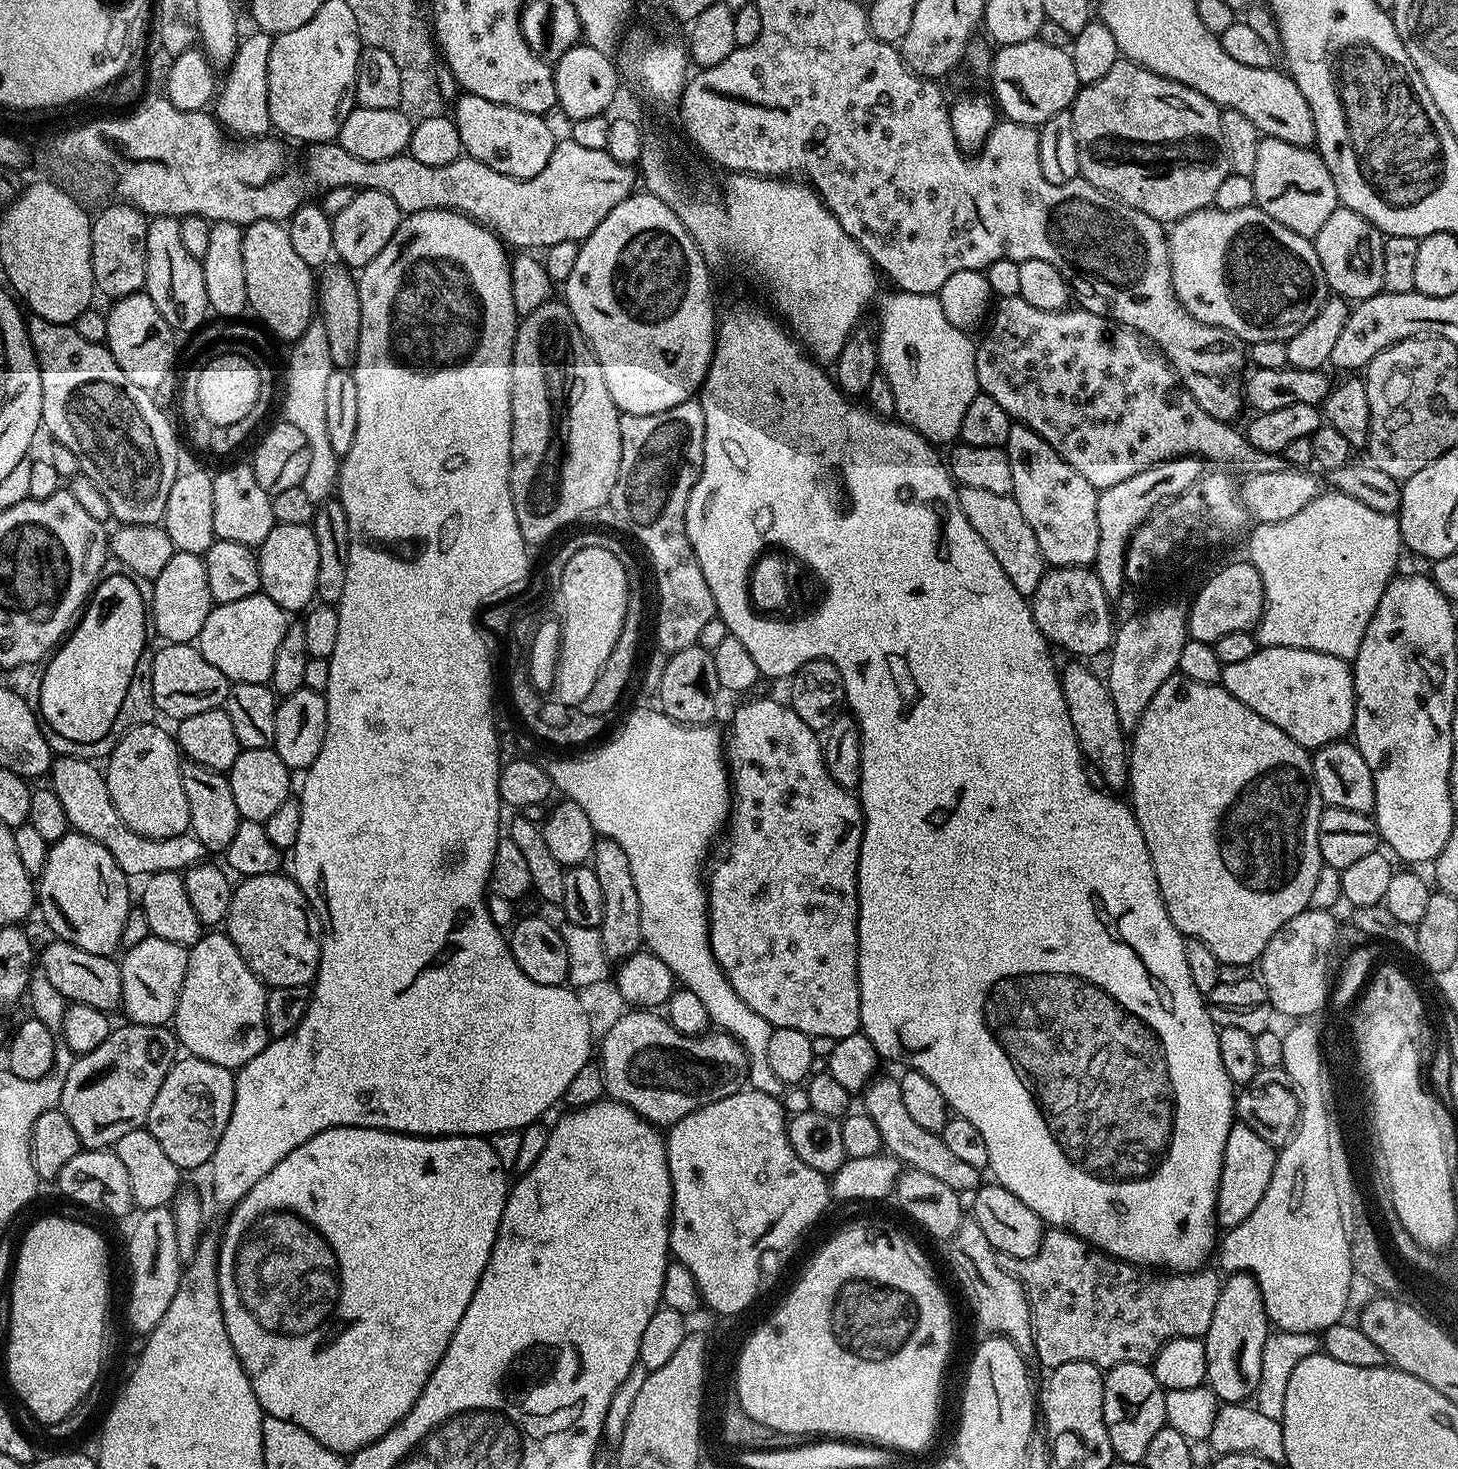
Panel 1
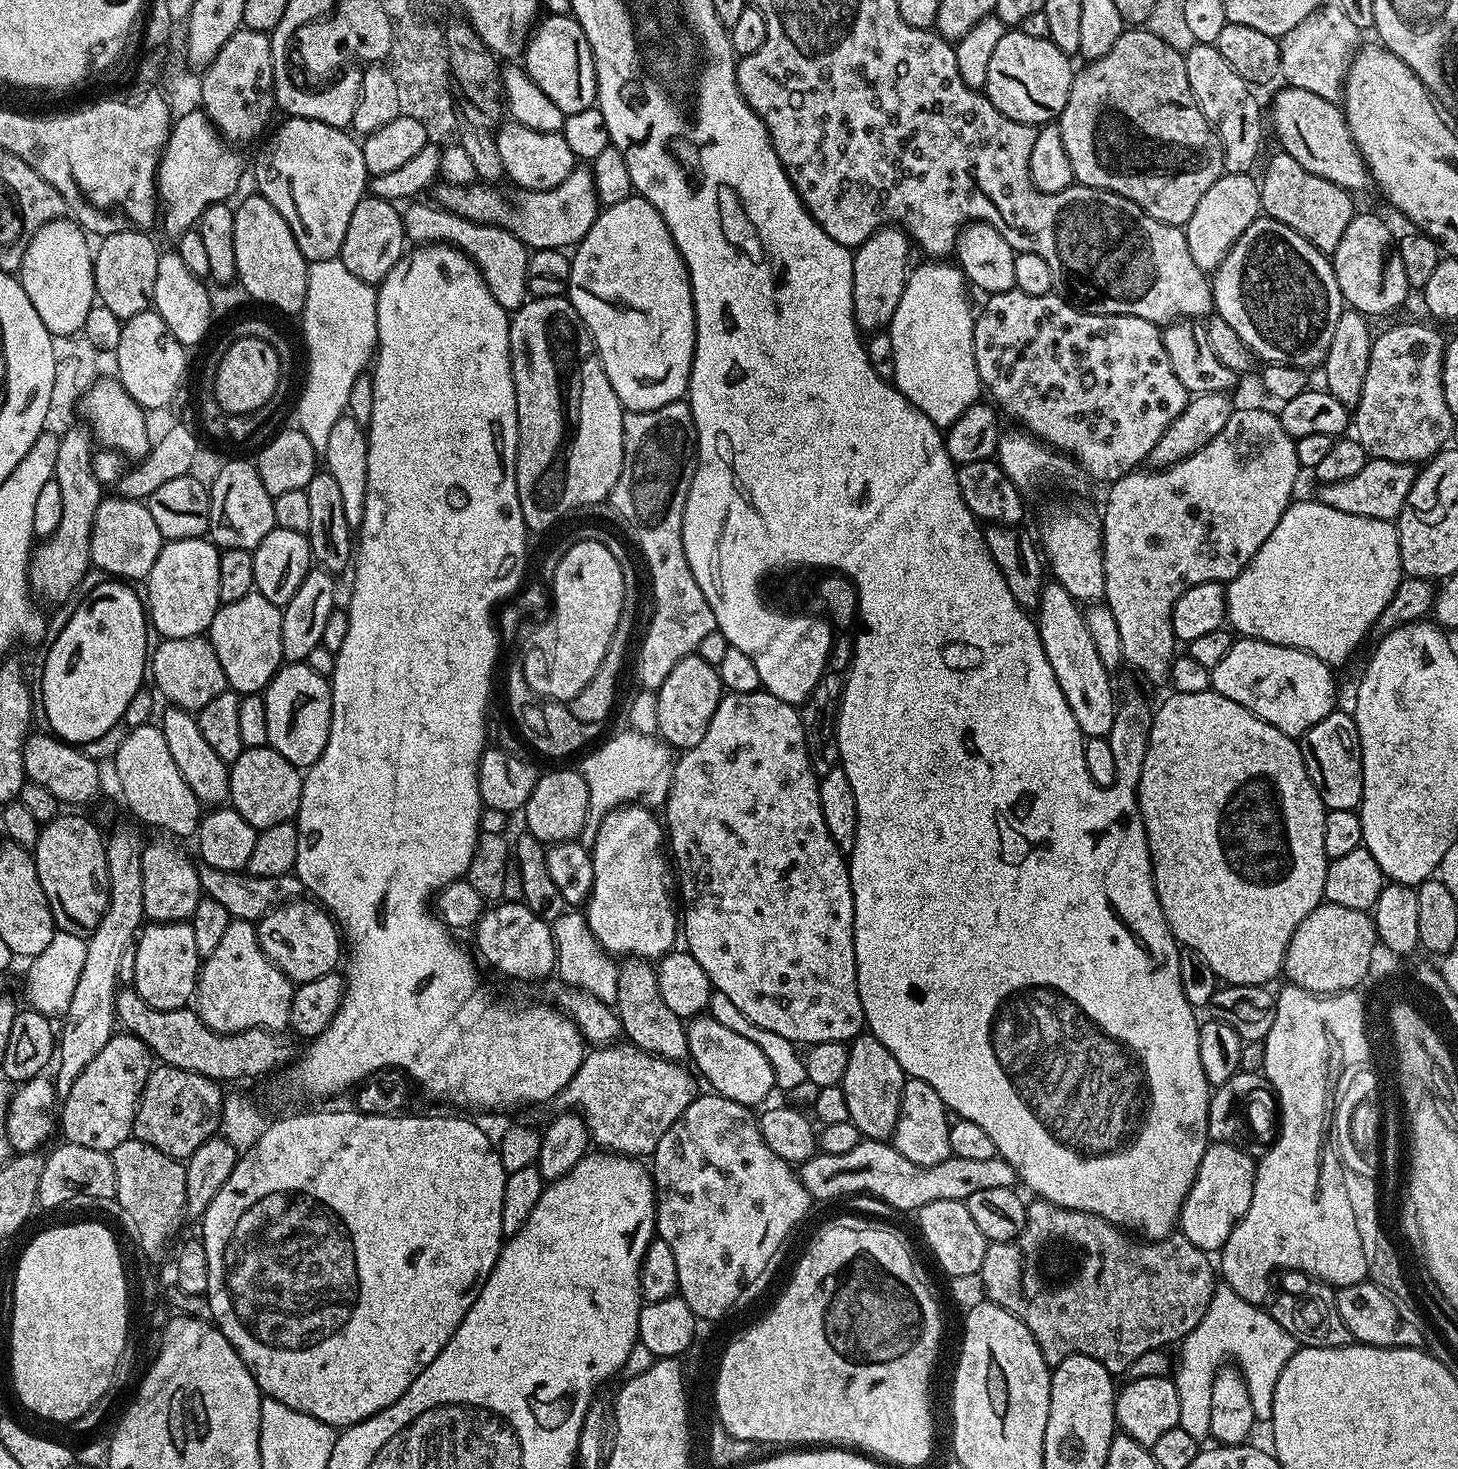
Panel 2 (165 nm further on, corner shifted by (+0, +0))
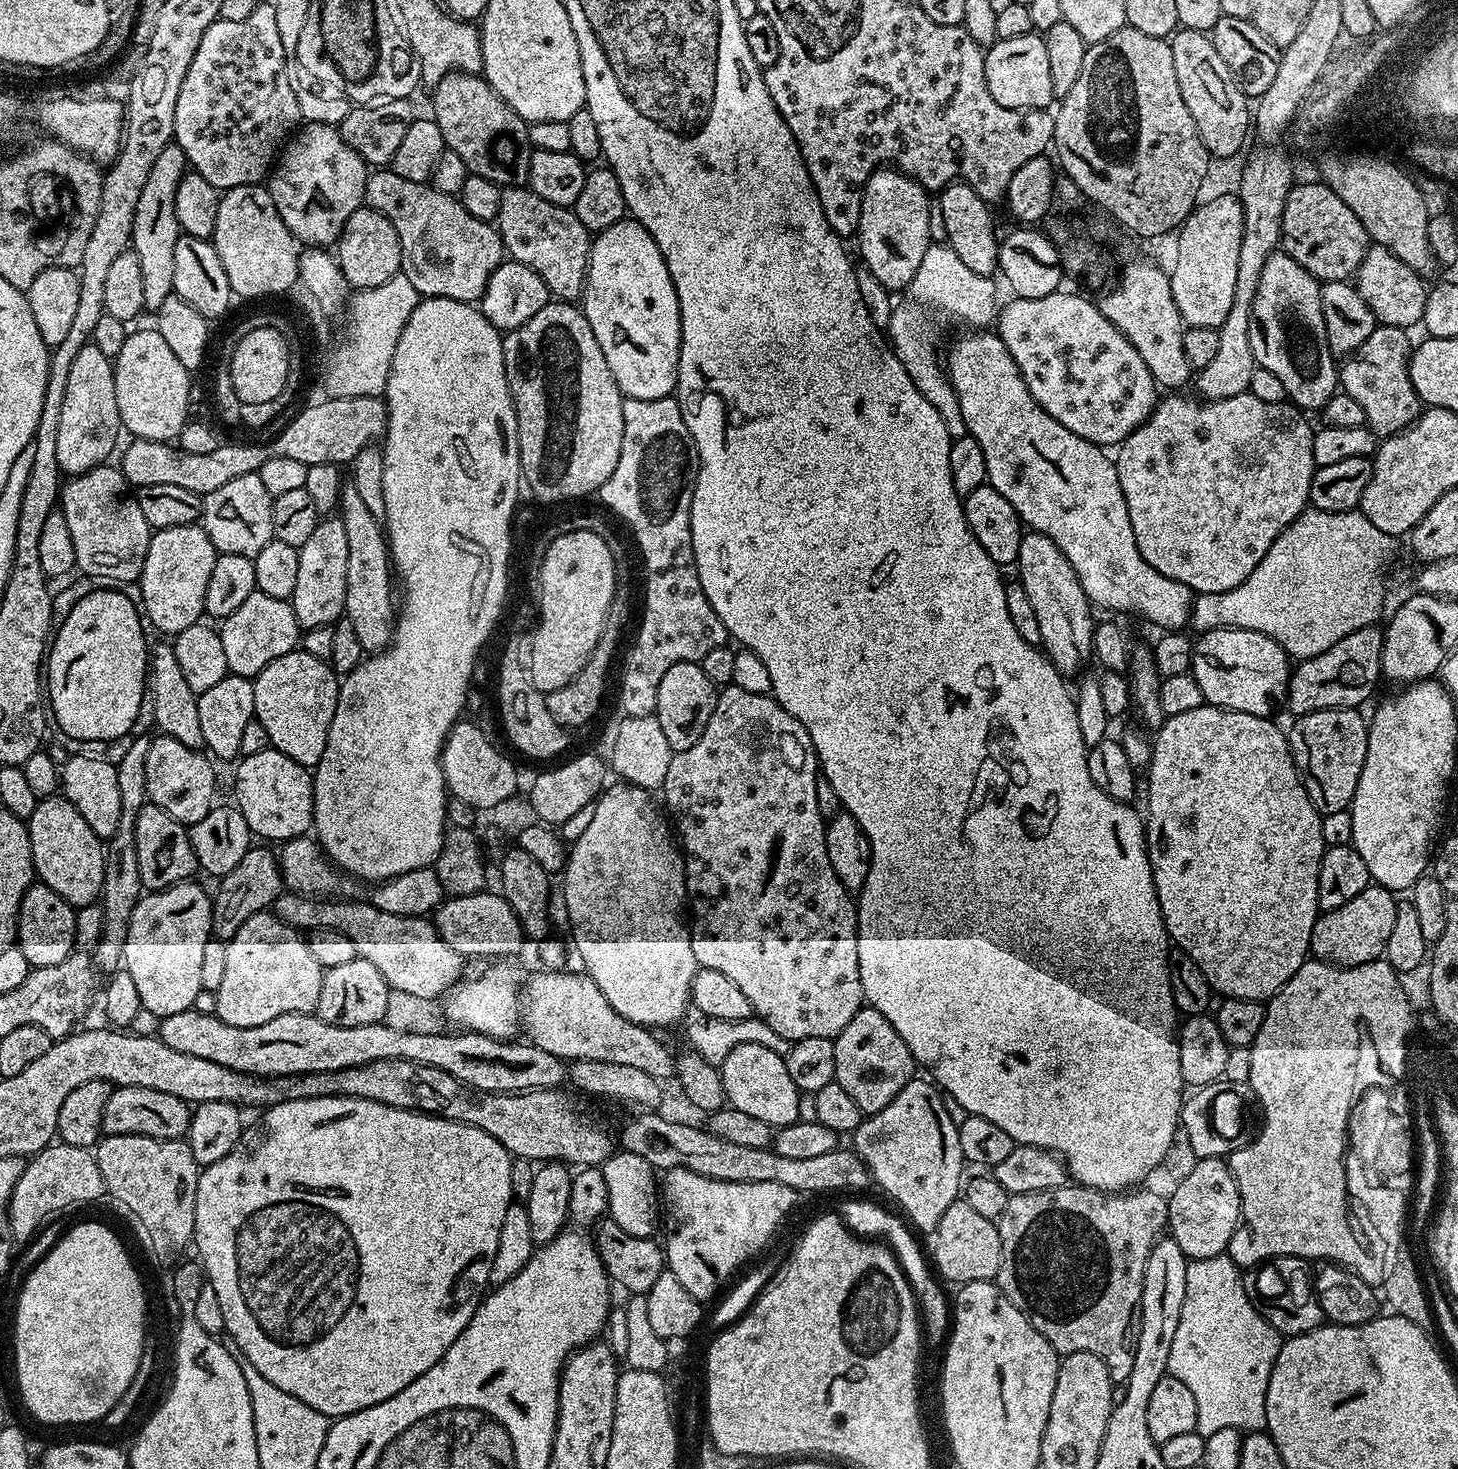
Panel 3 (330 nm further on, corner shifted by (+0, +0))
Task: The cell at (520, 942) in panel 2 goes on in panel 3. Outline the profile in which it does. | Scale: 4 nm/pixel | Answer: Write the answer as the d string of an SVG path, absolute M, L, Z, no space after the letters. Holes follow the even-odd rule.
M485 890L469 896L453 896L445 899L434 912L437 934L465 958L512 958L508 956L519 950L520 943L525 943L526 937L520 929L514 910L504 900L503 895L493 892Z

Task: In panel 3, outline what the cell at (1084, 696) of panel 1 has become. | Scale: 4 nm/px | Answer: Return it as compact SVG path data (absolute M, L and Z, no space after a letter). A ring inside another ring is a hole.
M1028 530L1020 543L1019 568L1018 582L1026 590L1026 598L1030 598L1034 614L1038 617L1038 631L1042 633L1039 647L1061 676L1079 677L1084 663L1093 655L1094 608L1088 603L1078 582L1078 574L1074 574L1074 566L1066 562L1066 554L1062 554L1062 550L1058 550L1058 546L1054 546L1046 534Z

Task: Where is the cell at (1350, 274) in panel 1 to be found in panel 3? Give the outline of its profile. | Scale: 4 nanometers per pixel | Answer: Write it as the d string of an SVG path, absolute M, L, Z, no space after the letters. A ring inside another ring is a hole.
M1379 246L1369 247L1356 272L1354 283L1380 324L1408 330L1411 329L1411 324L1419 325L1423 321L1428 297L1425 281L1419 272L1402 262L1402 258L1390 254L1390 250Z

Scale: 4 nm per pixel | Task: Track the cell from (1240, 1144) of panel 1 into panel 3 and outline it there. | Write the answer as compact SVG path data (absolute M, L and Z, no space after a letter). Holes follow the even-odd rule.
M1215 1156L1197 1159L1196 1165L1180 1180L1180 1185L1167 1197L1168 1227L1171 1239L1182 1246L1189 1260L1223 1256L1236 1229L1241 1227L1240 1191L1227 1159Z

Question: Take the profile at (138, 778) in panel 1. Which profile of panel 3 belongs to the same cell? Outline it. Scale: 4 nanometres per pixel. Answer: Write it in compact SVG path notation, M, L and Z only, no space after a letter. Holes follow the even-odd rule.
M163 734L151 737L146 753L147 799L185 826L197 824L214 807L215 800L212 799L216 796L216 772L212 769L213 761L202 755L201 751L182 746L178 738Z

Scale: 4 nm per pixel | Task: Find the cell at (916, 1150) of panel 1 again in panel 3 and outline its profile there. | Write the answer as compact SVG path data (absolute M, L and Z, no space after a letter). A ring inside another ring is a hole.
M862 1006L858 1014L854 1014L854 1018L850 1018L850 1022L846 1022L843 1030L832 1040L832 1045L835 1083L840 1084L842 1090L846 1090L850 1098L854 1098L854 1102L858 1102L861 1113L871 1114L882 1110L917 1075L918 1065L910 1054L910 1046L906 1046L906 1042L898 1038L898 1030L894 1030L894 1026L890 1026L890 1022L886 1022L886 1018L882 1018L882 1014L878 1014L878 1010L871 1006Z

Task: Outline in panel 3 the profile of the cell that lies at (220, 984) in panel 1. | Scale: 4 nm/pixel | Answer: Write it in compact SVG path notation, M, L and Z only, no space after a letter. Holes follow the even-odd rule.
M265 910L254 914L254 918L246 918L246 922L242 922L242 926L238 926L234 938L226 943L226 971L222 973L222 986L218 986L218 990L215 993L216 1009L214 1014L216 1017L230 1026L249 1028L250 1026L262 1026L266 1022L270 1022L270 1018L278 1018L278 1014L290 1014L291 1012L315 1013L318 990L322 990L322 978L324 977L325 969L321 968L320 963L314 958L309 943L306 940L303 941L300 936L301 933L297 929L285 924L283 920L279 920L271 911Z

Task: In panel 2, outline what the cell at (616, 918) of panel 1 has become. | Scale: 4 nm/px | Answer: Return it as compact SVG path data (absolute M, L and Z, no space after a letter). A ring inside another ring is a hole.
M628 958L619 965L618 994L615 1010L620 1018L623 1035L637 1048L664 1060L684 1062L689 1059L685 1021L666 1006L658 990L656 969L639 958Z

